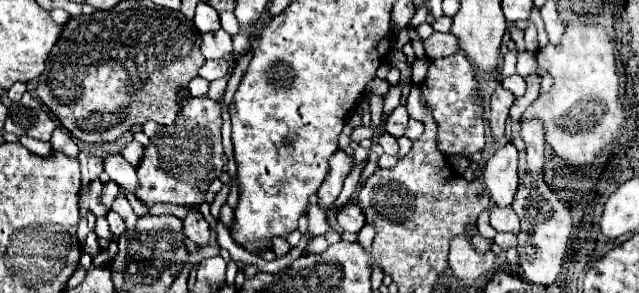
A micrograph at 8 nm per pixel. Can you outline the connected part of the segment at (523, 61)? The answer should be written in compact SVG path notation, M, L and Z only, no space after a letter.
M525 52L524 55L519 53L517 56L516 73L524 77L524 72L527 69L544 70L538 65L535 52Z

